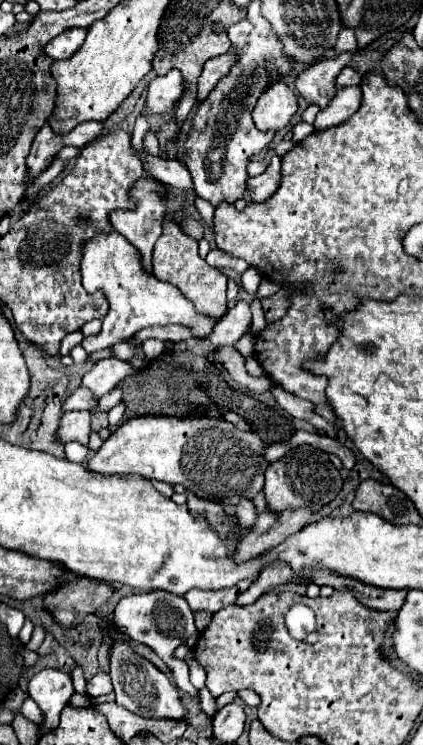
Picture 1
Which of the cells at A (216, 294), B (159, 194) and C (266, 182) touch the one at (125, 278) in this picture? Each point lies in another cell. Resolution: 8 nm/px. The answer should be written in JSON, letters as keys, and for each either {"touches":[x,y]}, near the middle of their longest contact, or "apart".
{"A":{"touches":[183,296]},"B":{"touches":[131,246]},"C":"apart"}

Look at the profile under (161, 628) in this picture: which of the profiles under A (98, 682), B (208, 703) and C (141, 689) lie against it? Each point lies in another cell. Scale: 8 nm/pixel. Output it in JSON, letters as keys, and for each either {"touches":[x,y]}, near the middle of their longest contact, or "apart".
{"A":"apart","B":{"touches":[199,697]},"C":{"touches":[118,626]}}

